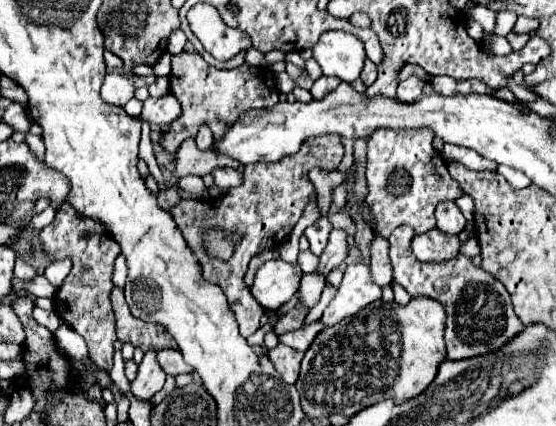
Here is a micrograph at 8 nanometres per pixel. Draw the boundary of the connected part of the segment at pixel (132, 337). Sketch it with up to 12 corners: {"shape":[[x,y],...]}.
{"shape":[[121,288],[110,299],[117,338],[143,352],[175,348],[163,326],[131,316]]}

